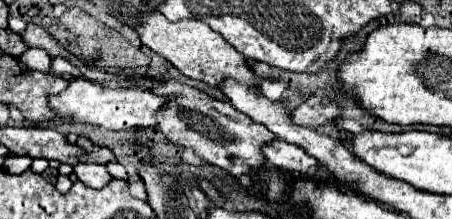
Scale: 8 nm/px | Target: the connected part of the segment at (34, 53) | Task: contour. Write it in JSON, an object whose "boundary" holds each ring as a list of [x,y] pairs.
{"boundary":[[[30,47],[22,57],[20,61],[28,67],[28,69],[36,69],[36,71],[42,71],[42,73],[48,73],[50,71],[50,55],[46,55],[42,49],[38,47]]]}

